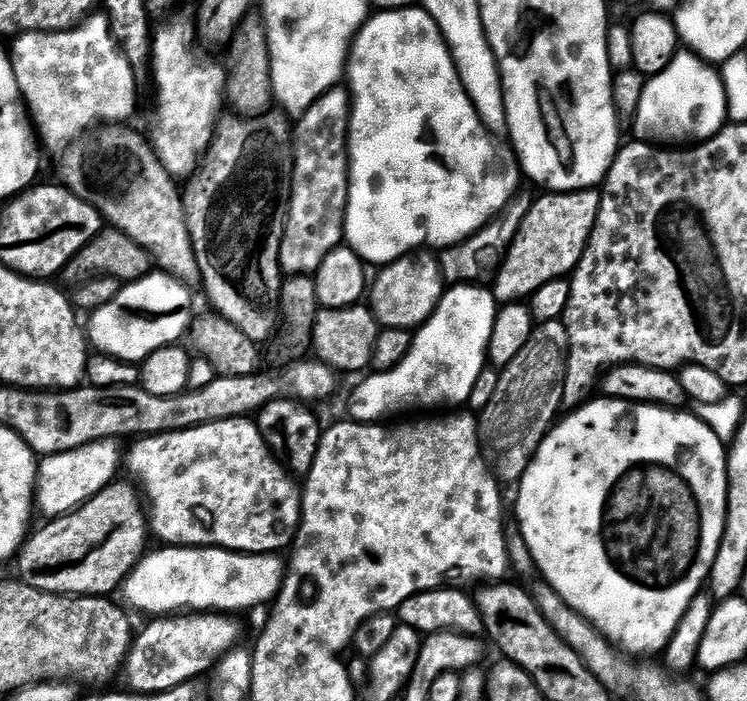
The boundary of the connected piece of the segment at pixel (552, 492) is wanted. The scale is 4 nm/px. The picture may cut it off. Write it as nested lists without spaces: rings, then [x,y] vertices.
[[[607,398],[593,399],[591,402],[585,402],[579,408],[569,411],[559,422],[553,424],[547,436],[541,442],[539,448],[536,449],[531,462],[528,464],[527,470],[524,471],[524,477],[518,481],[518,489],[520,493],[516,496],[516,520],[520,523],[519,535],[524,540],[529,552],[532,555],[532,561],[538,572],[545,576],[547,587],[552,588],[558,595],[573,608],[579,612],[585,620],[589,620],[597,630],[603,632],[613,644],[621,649],[627,650],[632,654],[640,654],[636,652],[660,652],[663,653],[668,646],[668,639],[674,634],[674,630],[678,626],[678,622],[682,622],[682,614],[686,614],[686,610],[690,606],[692,599],[702,591],[706,581],[711,577],[712,567],[714,566],[714,558],[718,554],[718,546],[722,542],[722,534],[724,533],[724,523],[726,522],[726,514],[728,513],[728,457],[726,455],[726,444],[716,436],[714,429],[700,419],[699,415],[692,416],[685,410],[677,410],[659,404],[641,404],[631,400],[609,400]]]

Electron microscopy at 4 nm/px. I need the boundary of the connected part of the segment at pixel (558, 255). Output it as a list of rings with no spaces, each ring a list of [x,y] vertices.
[[[596,190],[583,192],[554,192],[536,196],[526,218],[494,277],[494,295],[501,305],[527,301],[546,282],[554,282],[575,273],[588,239],[600,213],[601,193]]]

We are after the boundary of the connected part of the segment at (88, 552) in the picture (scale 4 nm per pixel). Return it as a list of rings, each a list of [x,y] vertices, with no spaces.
[[[113,482],[103,488],[97,496],[90,498],[80,508],[66,516],[53,519],[45,528],[31,533],[18,553],[20,560],[19,579],[43,592],[54,592],[61,596],[102,596],[107,597],[119,589],[127,580],[132,569],[140,563],[149,547],[150,529],[141,499],[132,490],[133,485]]]

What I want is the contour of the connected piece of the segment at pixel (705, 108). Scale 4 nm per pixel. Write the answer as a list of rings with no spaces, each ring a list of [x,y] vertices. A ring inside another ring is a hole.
[[[681,50],[676,53],[674,62],[662,70],[662,74],[651,77],[645,83],[634,125],[635,139],[653,146],[695,146],[711,136],[717,136],[725,128],[728,119],[728,98],[721,73],[691,51]]]

